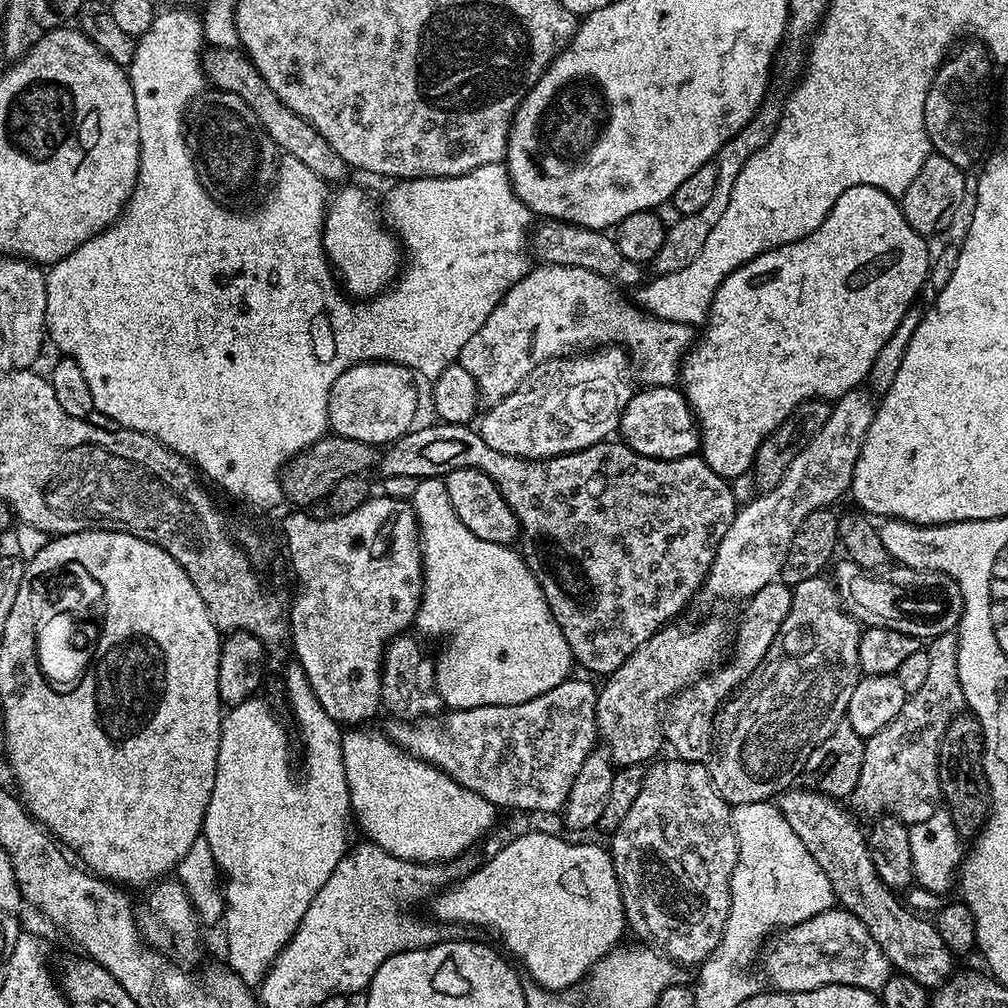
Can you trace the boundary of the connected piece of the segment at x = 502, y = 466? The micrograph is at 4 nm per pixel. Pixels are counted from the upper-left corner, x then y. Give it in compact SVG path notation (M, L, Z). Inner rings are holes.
M435 423L428 424L425 428L413 427L405 436L400 436L387 445L378 460L379 475L385 477L402 474L406 478L414 478L419 481L421 478L440 478L445 475L446 470L462 467L476 468L482 474L488 475L494 486L501 492L502 498L505 499L510 510L516 515L520 539L518 551L524 557L528 569L536 575L536 580L540 584L540 589L546 598L552 617L558 622L558 626L570 646L573 661L579 667L581 664L588 672L597 672L600 678L607 677L608 673L618 670L618 666L622 666L622 662L626 662L626 658L630 658L630 654L634 654L634 650L638 650L638 646L642 646L642 642L646 642L646 638L650 638L658 629L665 627L669 622L675 621L679 617L676 615L687 606L688 599L695 592L697 595L701 591L703 582L708 577L710 566L714 562L718 542L722 542L722 538L726 538L726 530L730 530L730 522L734 522L738 511L731 483L724 477L714 474L714 470L710 470L704 457L699 454L683 456L677 460L655 460L638 455L629 444L601 442L577 452L567 452L561 456L547 456L544 460L531 460L525 456L502 454L502 450L494 450L494 446L486 446L479 431L468 424Z

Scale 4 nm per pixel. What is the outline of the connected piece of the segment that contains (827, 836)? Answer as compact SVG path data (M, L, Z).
M807 786L796 787L779 793L780 813L786 822L790 822L790 830L798 834L802 846L810 850L810 858L818 862L822 874L826 874L833 888L835 903L854 914L854 918L858 918L858 922L870 930L870 938L878 942L882 954L886 954L899 975L914 978L914 982L929 990L939 988L953 975L954 957L939 937L935 923L906 907L901 897L893 889L887 888L882 878L878 878L878 870L874 870L874 862L868 853L865 829L856 825L857 817L847 807L840 808L844 806L832 797L813 792Z

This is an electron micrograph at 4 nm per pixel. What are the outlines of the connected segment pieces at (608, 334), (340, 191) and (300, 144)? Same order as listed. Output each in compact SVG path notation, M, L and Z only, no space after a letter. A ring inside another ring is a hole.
M540 264L533 267L496 303L482 330L478 330L478 334L474 334L474 338L470 338L466 346L462 346L458 363L468 371L470 378L474 378L476 389L489 405L496 404L516 391L521 382L542 362L567 356L577 350L592 350L597 346L623 348L638 373L641 385L654 388L673 387L680 379L680 365L684 363L684 357L694 343L693 325L666 322L652 316L643 308L636 307L635 303L628 301L627 304L620 297L620 292L621 289L612 281L578 266Z
M348 186L337 187L331 193L328 211L324 214L324 251L343 291L352 298L371 298L380 295L400 275L402 271L402 245L391 227L386 226L377 205L375 208L368 201L367 194L360 188L344 187Z
M208 46L202 52L202 67L205 77L211 83L213 80L216 83L213 85L219 91L238 94L242 98L242 102L246 102L246 106L250 106L254 118L258 118L258 122L264 127L264 132L270 134L270 138L284 156L298 158L298 162L302 162L302 166L314 170L314 174L318 174L318 178L322 178L329 185L336 186L347 181L344 179L350 175L350 169L342 158L342 154L338 154L338 150L334 150L334 146L330 146L330 142L326 142L326 138L322 138L322 134L318 134L318 130L313 124L306 122L298 114L294 114L294 110L290 110L290 106L286 106L286 102L282 102L282 98L278 98L278 94L274 94L274 90L270 90L266 78L262 78L262 74L253 66L247 55L237 48Z

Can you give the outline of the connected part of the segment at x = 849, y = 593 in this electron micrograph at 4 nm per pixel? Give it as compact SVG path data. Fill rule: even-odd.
M847 558L841 561L840 565L835 565L836 594L845 612L865 629L885 628L888 632L897 632L897 637L915 638L917 641L920 639L921 642L927 642L933 636L957 631L964 599L954 578L941 572L923 572L903 566L892 566L883 572L863 568Z

